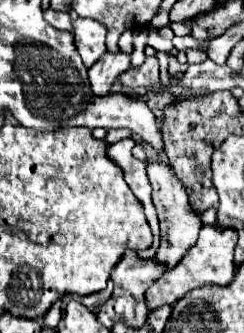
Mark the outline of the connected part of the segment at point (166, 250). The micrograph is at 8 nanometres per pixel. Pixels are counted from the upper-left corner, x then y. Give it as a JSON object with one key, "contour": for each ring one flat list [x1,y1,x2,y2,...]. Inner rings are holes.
{"contour":[[155,160,147,166,147,176,149,176,149,182,153,186,153,204,157,208,159,220,161,220,161,246,159,246,155,256,159,262,165,262,167,268,171,268,171,266,175,266,175,262,179,262,179,258,183,258,183,254,195,242,195,238,199,234,201,220,199,220,199,216,191,214,191,210,187,210,189,198,187,198,183,184,175,176,173,166,169,166,163,160]]}

